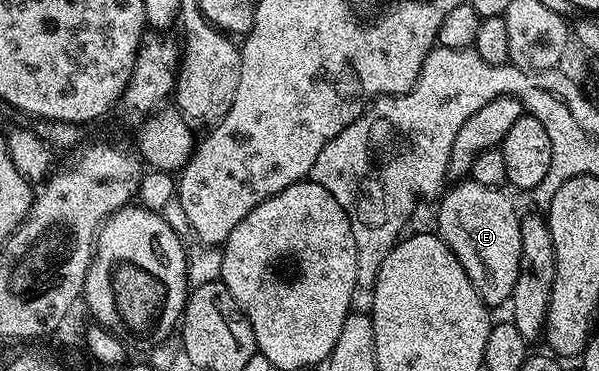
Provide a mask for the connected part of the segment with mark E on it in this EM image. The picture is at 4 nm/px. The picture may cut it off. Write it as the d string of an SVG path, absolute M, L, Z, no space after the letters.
M460 180L453 186L456 186L453 190L445 189L439 199L435 229L454 256L458 256L458 264L470 276L470 284L474 284L484 303L489 308L503 302L505 305L514 292L522 260L521 211L516 211L510 195L495 186L483 186L471 180Z

